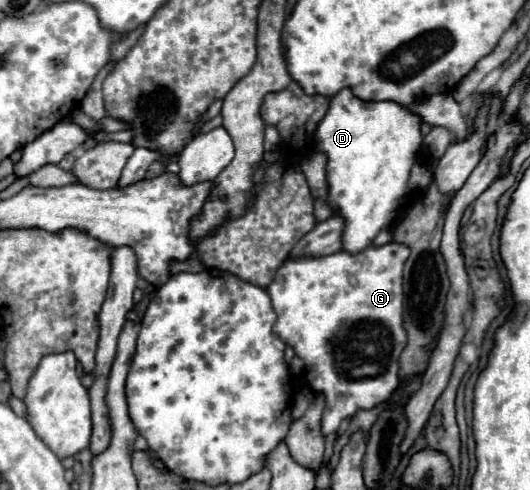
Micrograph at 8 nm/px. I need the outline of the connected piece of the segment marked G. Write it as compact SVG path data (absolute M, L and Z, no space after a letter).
M400 243L368 247L358 255L340 251L320 259L288 259L276 271L274 281L266 287L278 315L274 333L306 363L308 387L314 393L324 395L326 405L320 421L320 431L324 437L334 433L342 419L354 417L360 409L374 409L382 405L400 383L398 357L406 343L402 327L404 259L408 259L408 247Z

